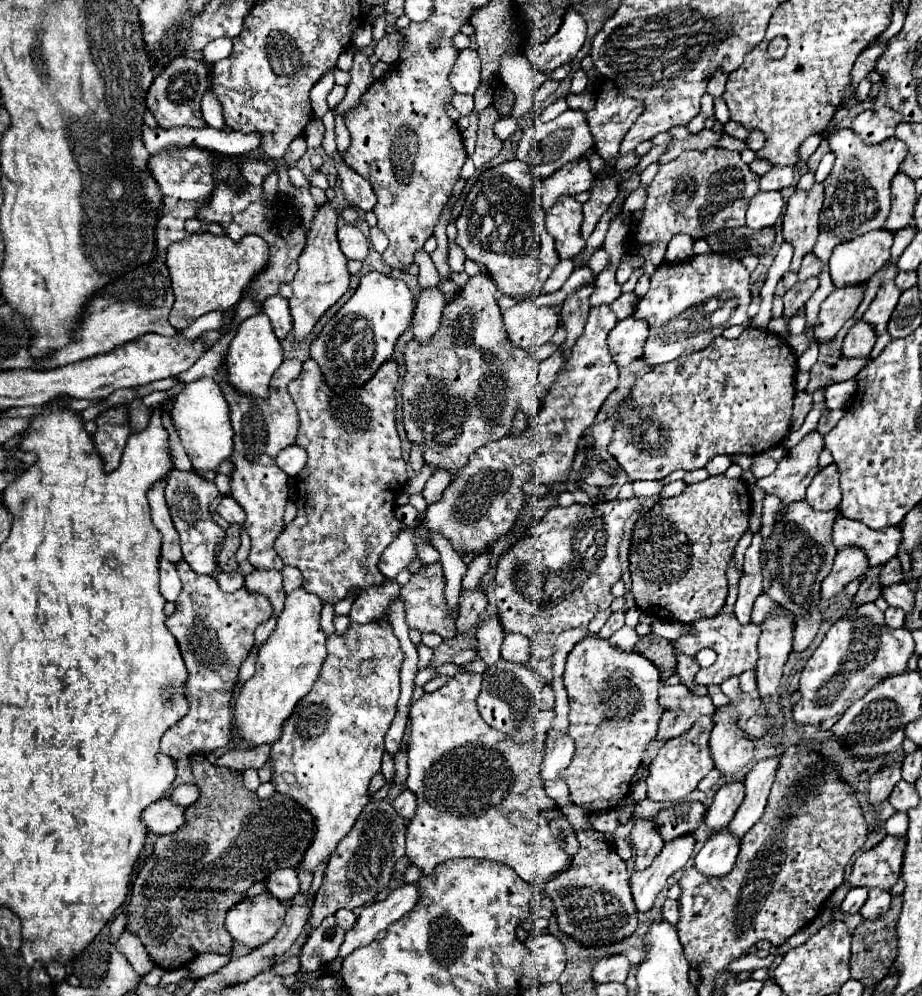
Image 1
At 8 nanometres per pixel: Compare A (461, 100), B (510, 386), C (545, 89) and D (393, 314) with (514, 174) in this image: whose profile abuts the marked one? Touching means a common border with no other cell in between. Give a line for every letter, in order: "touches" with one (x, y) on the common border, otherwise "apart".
A: apart
B: touches (494, 283)
C: apart
D: apart

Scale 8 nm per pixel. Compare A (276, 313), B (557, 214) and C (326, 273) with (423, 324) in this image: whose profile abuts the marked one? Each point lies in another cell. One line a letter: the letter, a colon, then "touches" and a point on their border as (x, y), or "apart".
A: apart
B: apart
C: apart

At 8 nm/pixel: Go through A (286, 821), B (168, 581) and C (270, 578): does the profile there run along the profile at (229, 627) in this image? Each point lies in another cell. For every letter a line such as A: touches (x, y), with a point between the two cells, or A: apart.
A: touches (198, 756)
B: touches (180, 581)
C: touches (262, 595)

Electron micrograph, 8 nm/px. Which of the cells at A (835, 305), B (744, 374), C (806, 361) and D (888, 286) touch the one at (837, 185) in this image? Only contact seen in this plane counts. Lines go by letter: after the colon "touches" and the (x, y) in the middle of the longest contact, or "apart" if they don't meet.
A: touches (818, 314)
B: touches (790, 348)
C: touches (807, 348)
D: apart

